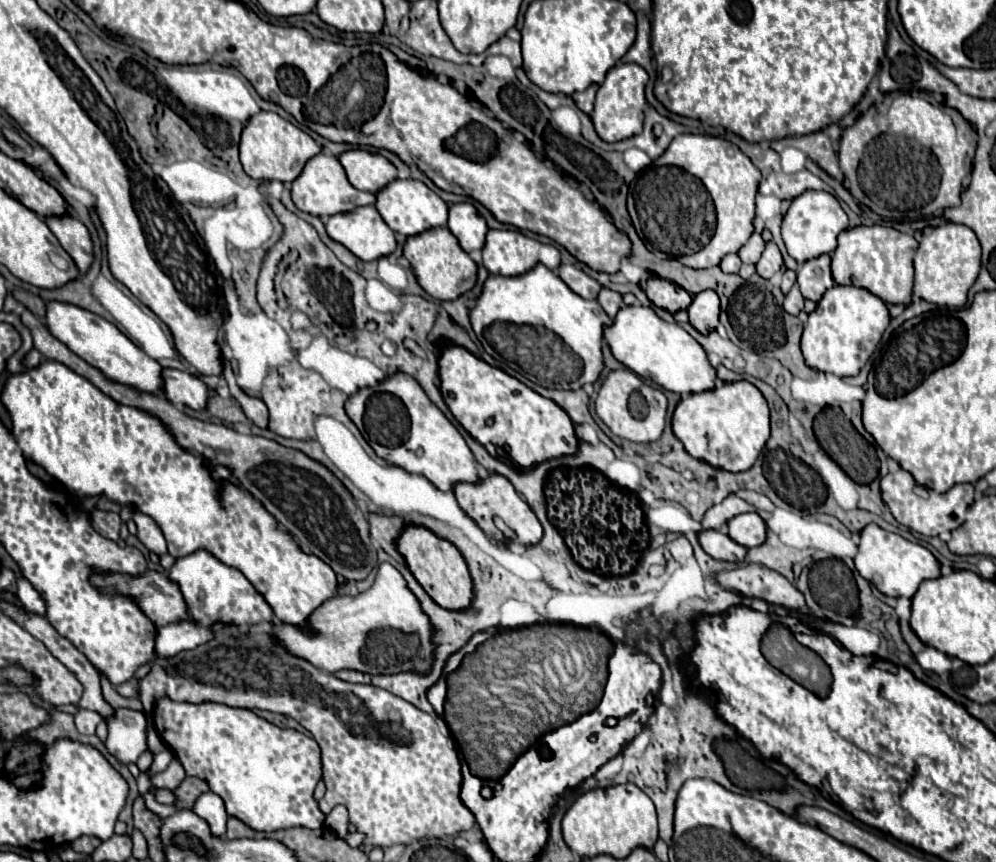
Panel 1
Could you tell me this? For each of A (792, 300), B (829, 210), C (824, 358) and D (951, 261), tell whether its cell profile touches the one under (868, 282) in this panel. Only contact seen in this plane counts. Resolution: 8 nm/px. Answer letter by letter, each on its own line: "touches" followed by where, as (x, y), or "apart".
A: apart
B: touches (836, 240)
C: touches (863, 288)
D: touches (914, 270)

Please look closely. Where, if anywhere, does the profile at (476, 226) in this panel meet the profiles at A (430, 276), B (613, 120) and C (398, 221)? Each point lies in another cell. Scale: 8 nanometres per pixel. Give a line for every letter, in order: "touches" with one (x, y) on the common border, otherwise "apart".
A: touches (457, 241)
B: apart
C: touches (447, 215)

